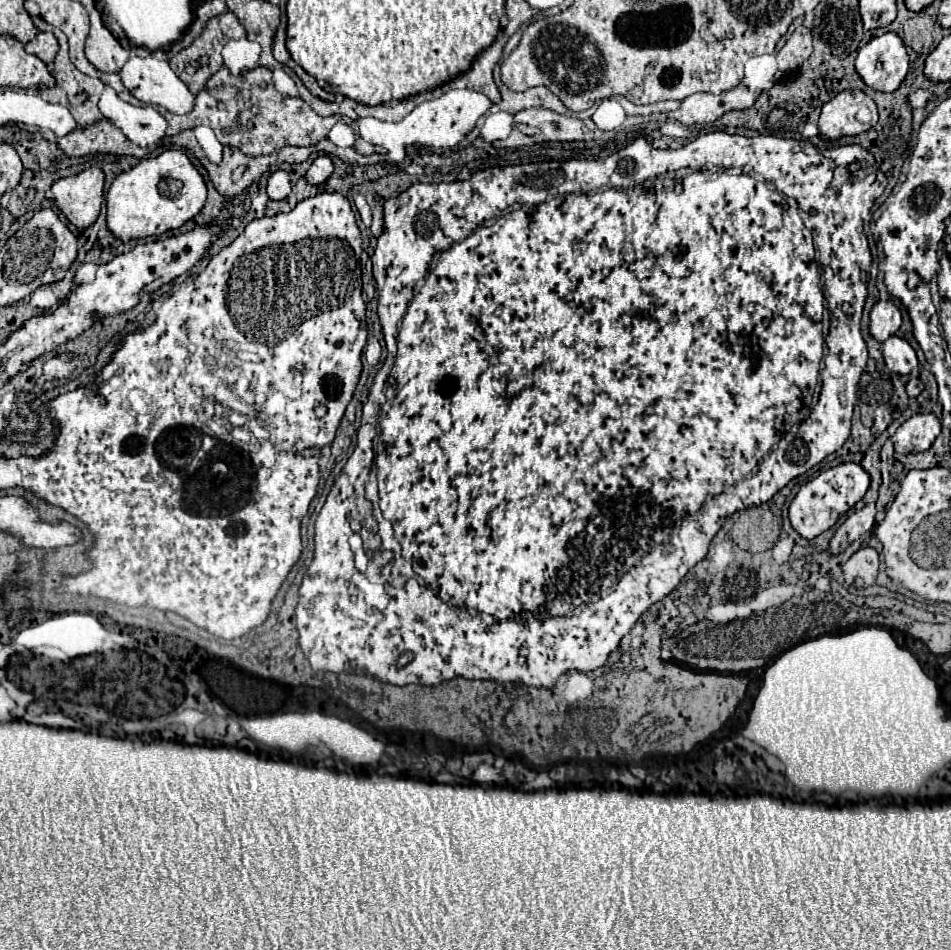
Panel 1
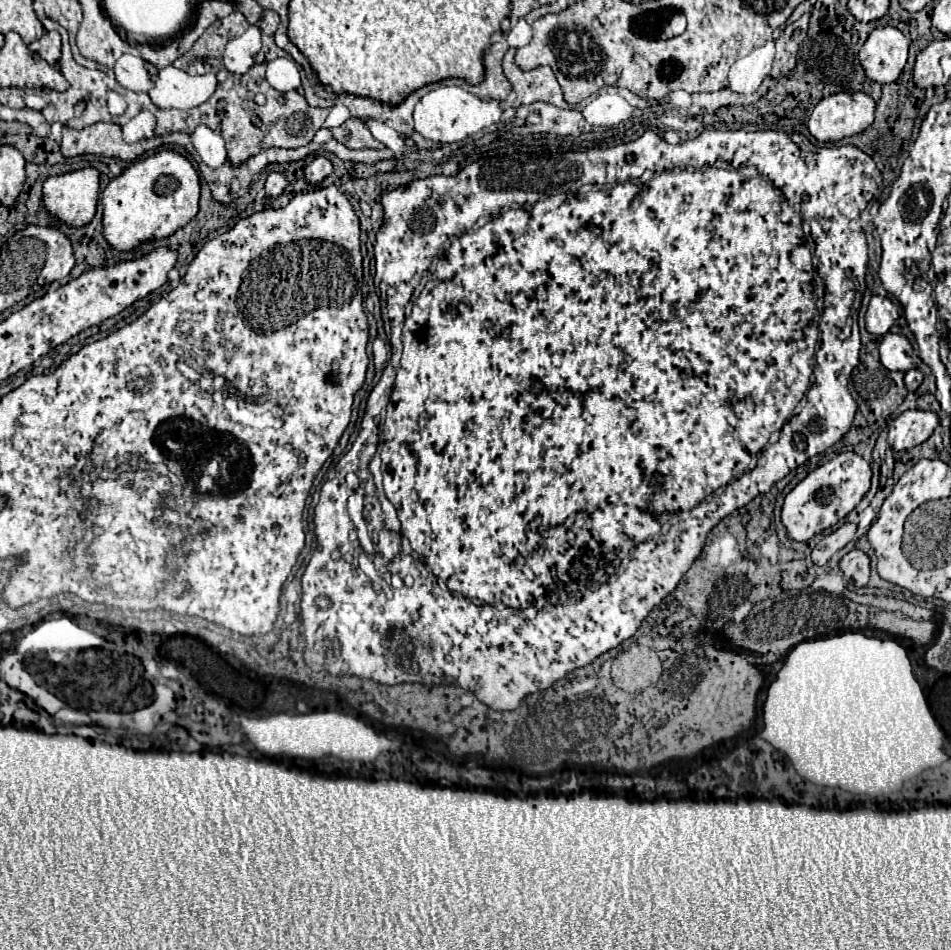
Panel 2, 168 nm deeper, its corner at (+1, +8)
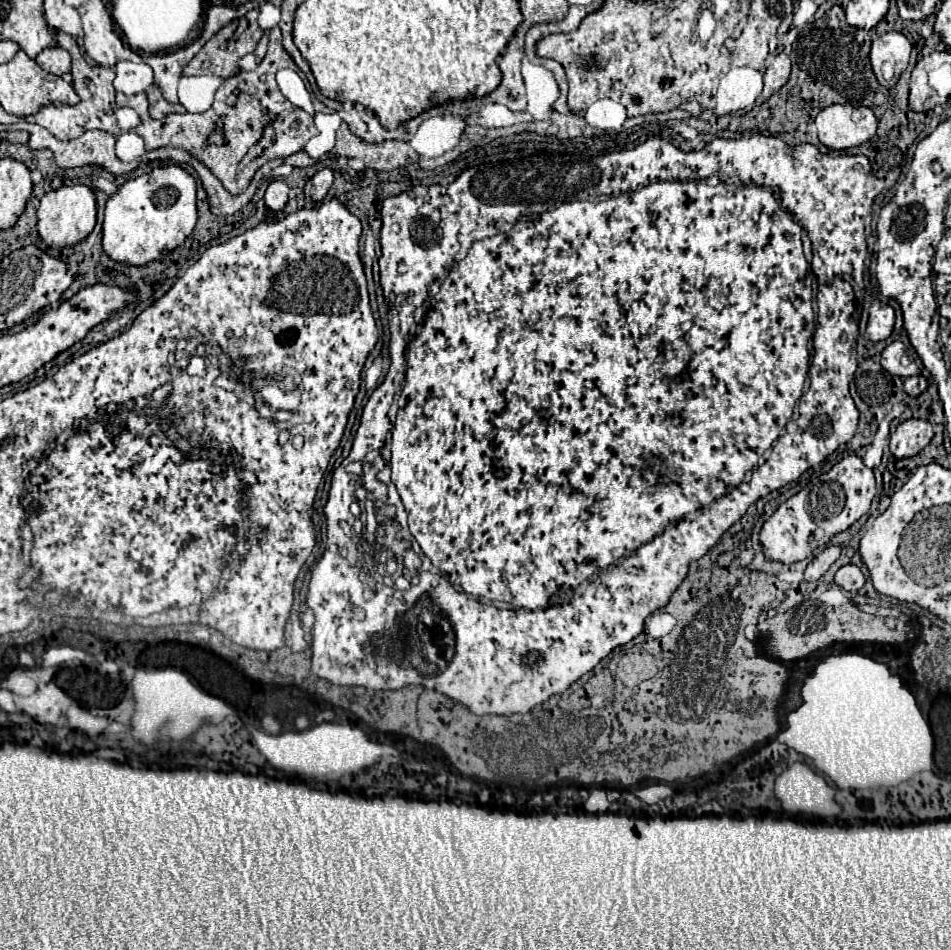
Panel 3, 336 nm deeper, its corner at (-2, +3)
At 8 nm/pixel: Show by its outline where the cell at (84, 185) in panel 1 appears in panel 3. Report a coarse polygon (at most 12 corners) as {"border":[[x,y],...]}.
{"border":[[86,185],[48,191],[38,233],[50,247],[86,239],[96,195]]}

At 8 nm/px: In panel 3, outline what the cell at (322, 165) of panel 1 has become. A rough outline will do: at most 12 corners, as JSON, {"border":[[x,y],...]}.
{"border":[[320,169],[306,181],[304,193],[322,201],[332,187],[332,169]]}

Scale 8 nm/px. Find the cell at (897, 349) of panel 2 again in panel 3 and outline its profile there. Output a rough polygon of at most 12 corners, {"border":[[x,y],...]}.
{"border":[[902,341],[882,351],[882,367],[896,377],[918,375]]}

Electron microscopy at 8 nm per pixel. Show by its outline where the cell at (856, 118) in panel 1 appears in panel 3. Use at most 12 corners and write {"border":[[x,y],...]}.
{"border":[[830,105],[816,117],[818,139],[834,151],[876,133],[870,107]]}

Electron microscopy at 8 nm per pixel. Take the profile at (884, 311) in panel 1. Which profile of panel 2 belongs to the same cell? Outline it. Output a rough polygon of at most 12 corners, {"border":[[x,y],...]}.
{"border":[[873,296],[865,314],[867,332],[883,336],[899,316],[887,296]]}

